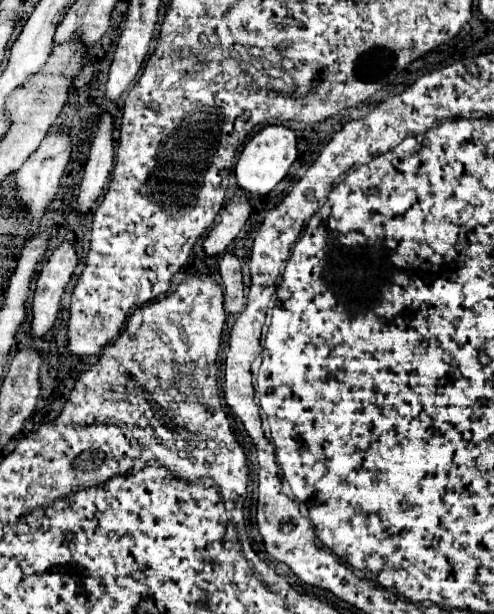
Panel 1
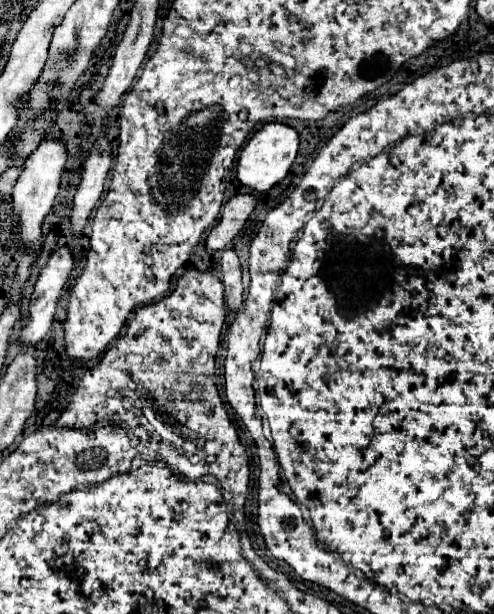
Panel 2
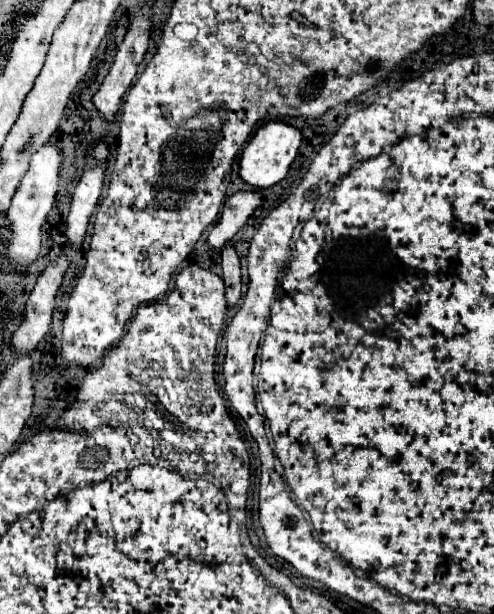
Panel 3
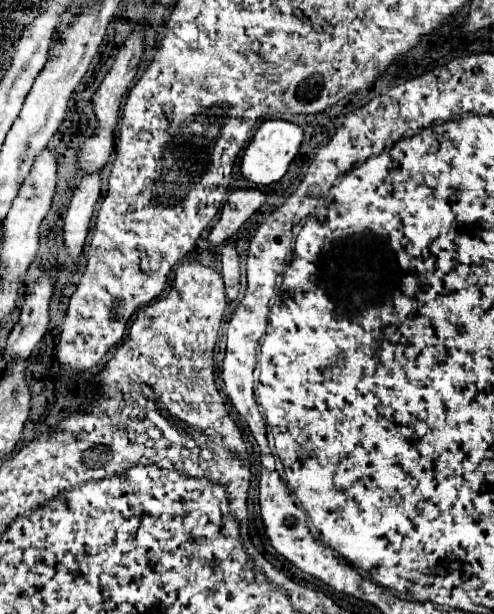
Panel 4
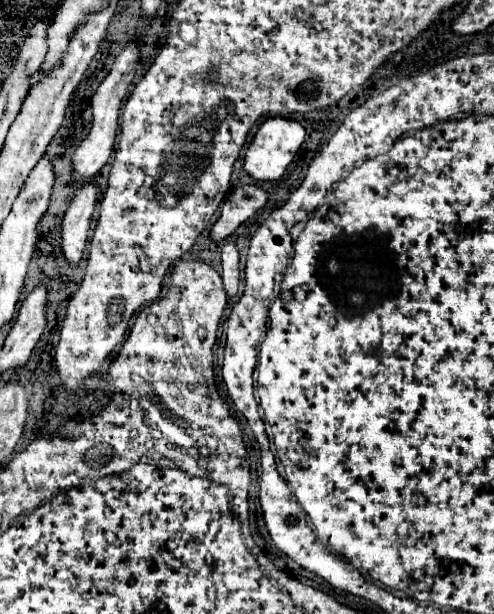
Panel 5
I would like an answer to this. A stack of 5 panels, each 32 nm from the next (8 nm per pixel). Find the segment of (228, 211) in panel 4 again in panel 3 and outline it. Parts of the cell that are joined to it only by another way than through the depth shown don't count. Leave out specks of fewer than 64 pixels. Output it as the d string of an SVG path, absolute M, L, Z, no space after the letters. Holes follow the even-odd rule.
M236 192L222 208L218 224L208 234L210 248L224 248L228 240L246 224L250 214L260 206L262 196L258 192Z

